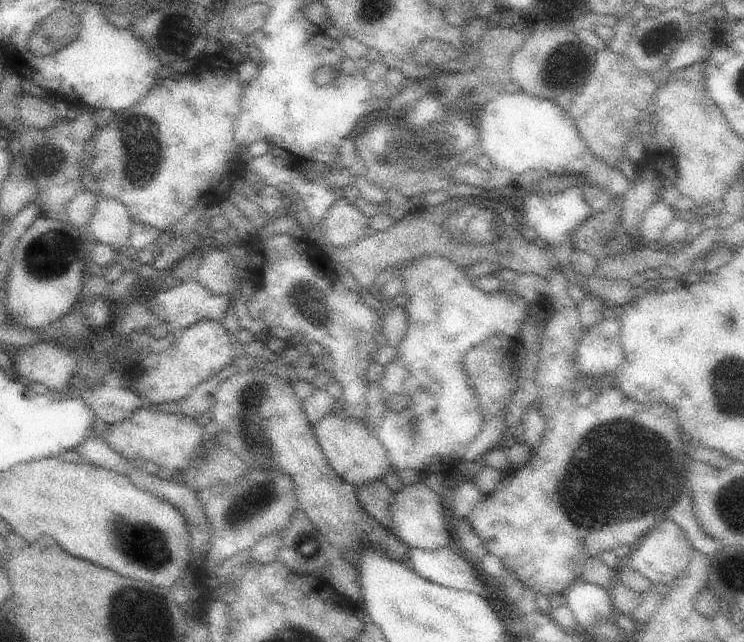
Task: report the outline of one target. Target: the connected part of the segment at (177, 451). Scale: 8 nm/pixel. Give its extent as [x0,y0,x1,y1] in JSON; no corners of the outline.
[101,406,207,472]

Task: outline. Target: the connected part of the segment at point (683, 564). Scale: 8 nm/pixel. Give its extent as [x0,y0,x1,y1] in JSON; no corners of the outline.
[625,518,693,586]

